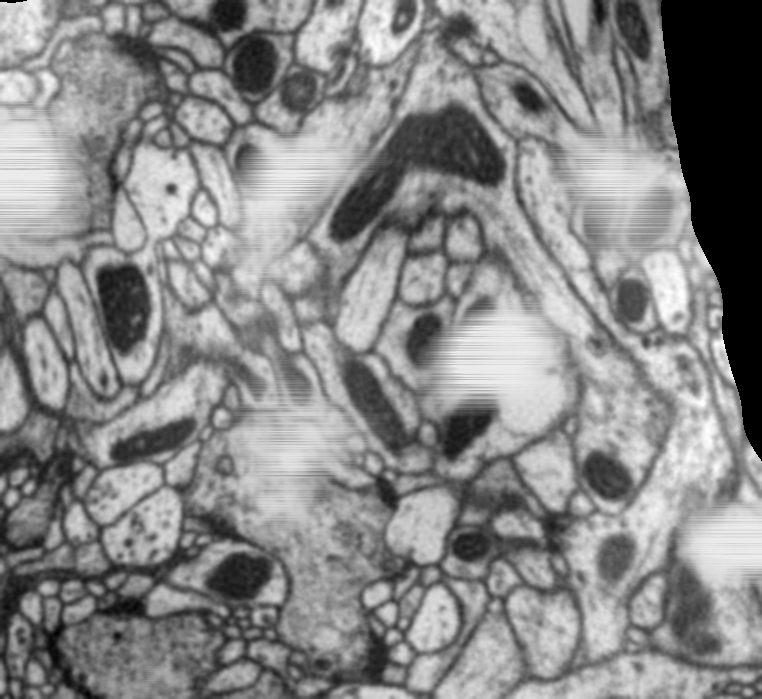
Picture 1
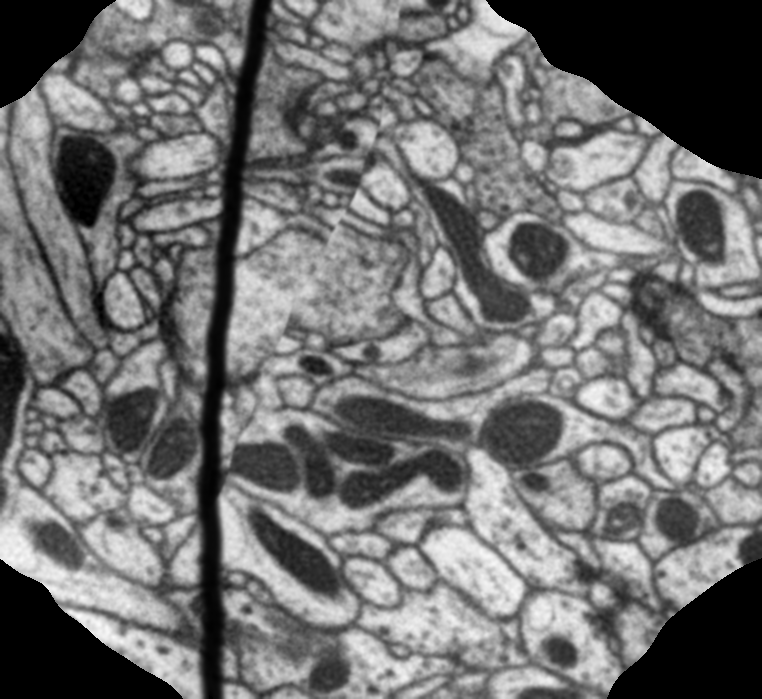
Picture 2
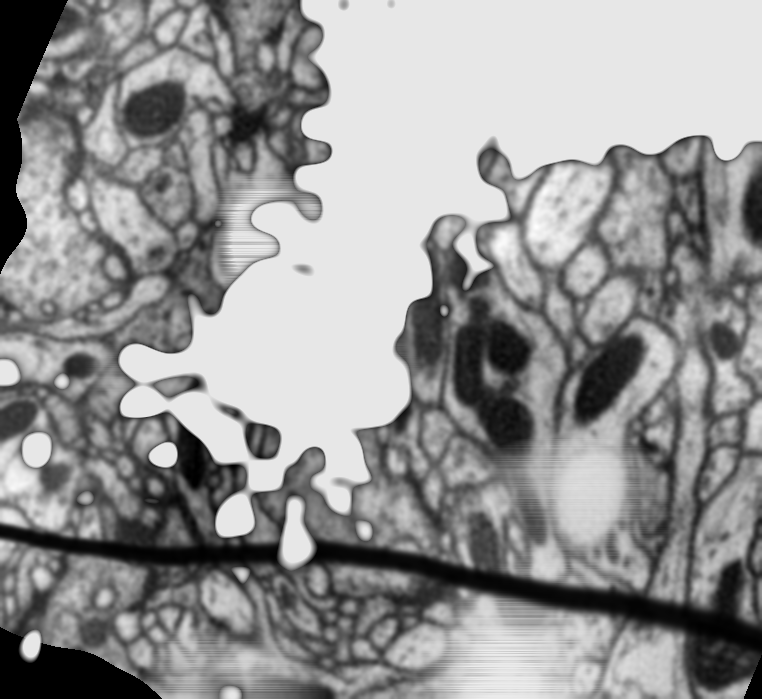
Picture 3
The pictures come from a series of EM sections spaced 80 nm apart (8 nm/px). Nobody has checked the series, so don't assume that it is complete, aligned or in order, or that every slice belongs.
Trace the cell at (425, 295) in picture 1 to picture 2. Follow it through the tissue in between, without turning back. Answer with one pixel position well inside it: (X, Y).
(403, 527)

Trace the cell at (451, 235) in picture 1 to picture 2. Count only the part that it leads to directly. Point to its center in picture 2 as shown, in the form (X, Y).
(374, 583)

